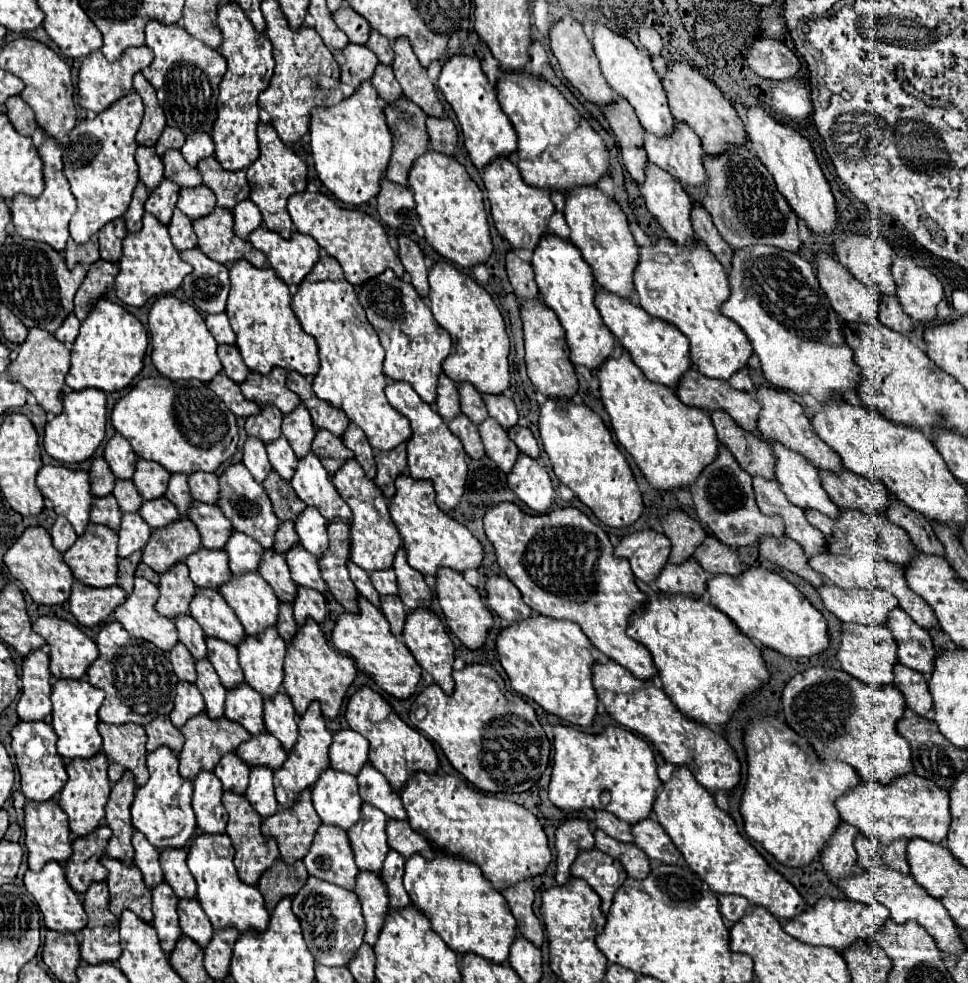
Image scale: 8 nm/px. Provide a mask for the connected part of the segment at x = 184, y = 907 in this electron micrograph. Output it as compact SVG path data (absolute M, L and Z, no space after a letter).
M181 900L177 906L177 912L179 912L181 932L185 936L191 936L193 942L197 942L201 948L205 948L207 942L211 940L213 928L211 928L211 922L207 922L207 914L203 914L203 910L199 910L199 902Z

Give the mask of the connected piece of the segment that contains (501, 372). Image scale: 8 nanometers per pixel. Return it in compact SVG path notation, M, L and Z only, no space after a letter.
M437 262L429 272L429 308L451 338L453 350L443 364L443 372L453 382L469 382L481 394L503 394L509 388L509 336L503 316L487 290L449 262Z

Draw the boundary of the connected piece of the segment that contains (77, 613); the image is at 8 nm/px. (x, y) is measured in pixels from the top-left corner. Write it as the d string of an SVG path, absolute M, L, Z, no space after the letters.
M73 582L71 590L71 614L77 618L81 626L93 628L97 624L107 622L109 614L123 604L127 594L119 586L111 588L91 588L81 582Z

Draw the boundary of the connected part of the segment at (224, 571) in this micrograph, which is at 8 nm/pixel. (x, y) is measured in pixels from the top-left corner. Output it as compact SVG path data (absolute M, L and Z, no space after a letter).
M199 548L191 554L185 564L189 566L189 576L197 588L219 590L225 582L231 580L231 570L227 568L227 552L225 550L205 550Z

